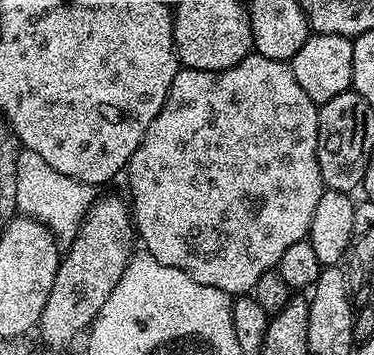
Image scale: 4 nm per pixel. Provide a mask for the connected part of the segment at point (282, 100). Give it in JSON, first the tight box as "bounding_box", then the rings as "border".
{"bounding_box":[124,52,323,296],"border":[[[251,52],[240,64],[227,70],[188,70],[179,69],[172,80],[170,95],[160,108],[156,120],[148,124],[144,132],[144,140],[140,140],[140,148],[130,158],[130,165],[124,171],[124,179],[130,185],[129,205],[132,207],[133,224],[137,237],[144,245],[145,253],[156,256],[160,264],[168,264],[172,268],[180,268],[192,280],[200,284],[208,284],[212,288],[220,288],[231,296],[242,296],[253,291],[256,280],[264,276],[264,272],[277,267],[280,256],[292,248],[292,244],[303,241],[310,233],[312,212],[316,212],[316,204],[320,204],[323,192],[320,164],[318,163],[318,106],[296,84],[296,76],[289,62],[268,60],[268,56]]]}

